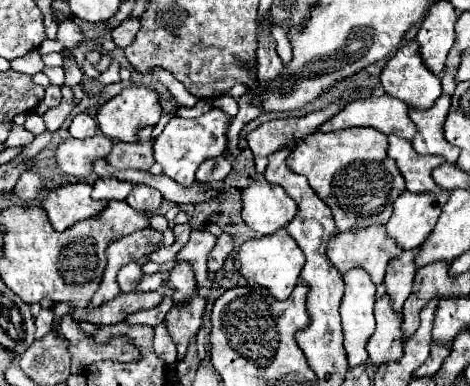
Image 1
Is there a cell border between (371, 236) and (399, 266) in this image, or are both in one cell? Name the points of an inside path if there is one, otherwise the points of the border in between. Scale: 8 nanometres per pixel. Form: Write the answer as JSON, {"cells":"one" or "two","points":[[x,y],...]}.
{"cells":"two","points":[[384,282],[388,263],[394,257],[401,255],[405,250]]}

